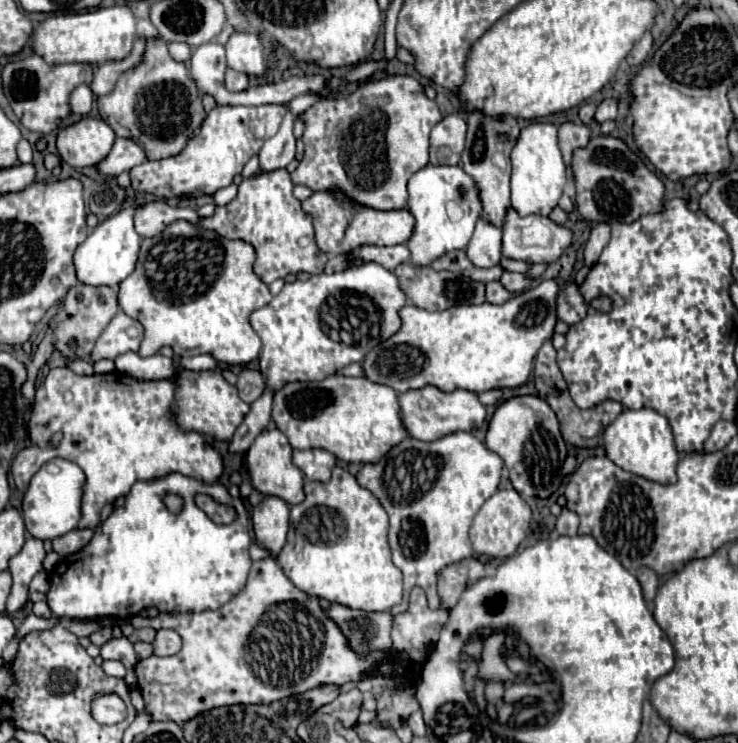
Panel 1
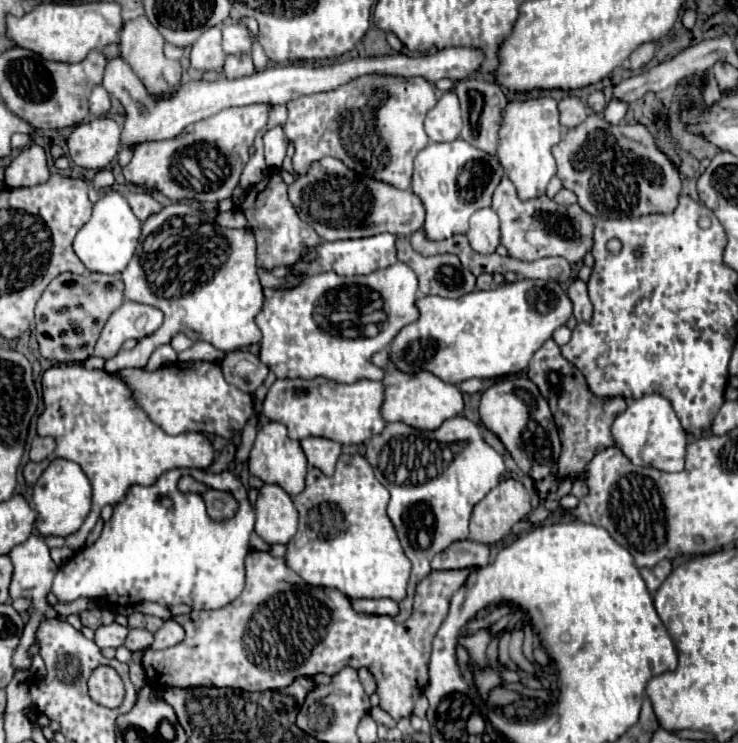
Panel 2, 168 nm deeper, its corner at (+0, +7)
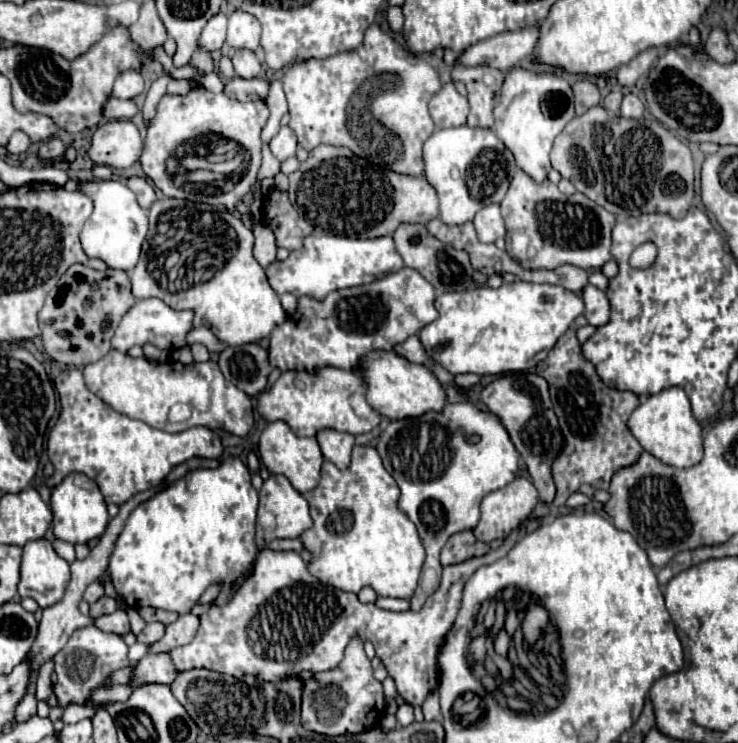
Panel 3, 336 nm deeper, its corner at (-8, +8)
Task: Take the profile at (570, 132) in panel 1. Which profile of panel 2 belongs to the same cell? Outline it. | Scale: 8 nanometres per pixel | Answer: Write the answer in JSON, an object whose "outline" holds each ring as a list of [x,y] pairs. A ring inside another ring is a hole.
{"outline":[[[570,96],[570,98],[560,100],[558,102],[558,110],[560,110],[560,124],[564,128],[576,128],[588,116],[586,104],[580,102],[576,96]]]}

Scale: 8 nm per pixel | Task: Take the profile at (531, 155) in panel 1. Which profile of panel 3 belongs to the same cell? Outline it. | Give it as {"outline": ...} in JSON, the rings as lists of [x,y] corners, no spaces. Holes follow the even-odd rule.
{"outline":[[[512,67],[504,75],[504,83],[496,95],[494,131],[498,139],[512,151],[516,165],[534,181],[542,183],[550,171],[550,149],[554,137],[574,117],[574,93],[568,81],[552,71],[528,71]]]}

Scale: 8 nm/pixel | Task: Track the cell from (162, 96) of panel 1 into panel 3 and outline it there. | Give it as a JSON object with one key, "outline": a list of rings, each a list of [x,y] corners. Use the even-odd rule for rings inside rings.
{"outline":[[[146,1],[140,7],[140,17],[134,25],[128,27],[132,39],[140,45],[144,53],[152,53],[156,45],[162,45],[166,41],[166,27],[162,19],[158,17],[154,1]]]}

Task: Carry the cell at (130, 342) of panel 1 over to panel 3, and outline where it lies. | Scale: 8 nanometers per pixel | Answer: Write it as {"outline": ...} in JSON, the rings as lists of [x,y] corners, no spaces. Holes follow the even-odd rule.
{"outline":[[[140,299],[136,305],[122,317],[114,337],[112,347],[126,353],[134,345],[154,345],[158,349],[182,349],[186,347],[186,335],[194,329],[192,325],[194,311],[176,311],[168,307],[162,299]]]}

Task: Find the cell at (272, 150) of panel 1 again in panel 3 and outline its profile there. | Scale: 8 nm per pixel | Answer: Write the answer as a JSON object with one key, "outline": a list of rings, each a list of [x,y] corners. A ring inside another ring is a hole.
{"outline":[[[282,127],[280,133],[270,141],[270,149],[280,161],[296,155],[296,145],[296,135],[294,131],[290,131],[290,127]]]}

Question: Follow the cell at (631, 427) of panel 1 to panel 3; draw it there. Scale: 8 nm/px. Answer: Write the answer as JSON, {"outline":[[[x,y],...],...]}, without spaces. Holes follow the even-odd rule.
{"outline":[[[668,387],[656,395],[644,397],[630,415],[628,427],[644,451],[672,467],[692,467],[702,459],[702,427],[692,415],[688,395],[680,387]]]}

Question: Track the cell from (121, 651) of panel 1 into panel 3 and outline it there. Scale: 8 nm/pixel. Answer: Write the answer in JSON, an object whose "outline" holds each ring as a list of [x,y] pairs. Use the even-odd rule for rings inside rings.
{"outline":[[[118,607],[110,615],[100,615],[98,619],[92,619],[94,625],[106,633],[116,633],[116,635],[126,635],[130,633],[130,623],[124,607]]]}

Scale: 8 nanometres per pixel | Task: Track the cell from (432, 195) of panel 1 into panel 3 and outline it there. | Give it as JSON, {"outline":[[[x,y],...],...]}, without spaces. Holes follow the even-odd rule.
{"outline":[[[468,125],[436,129],[424,143],[424,165],[426,179],[440,197],[440,219],[448,225],[472,221],[484,205],[500,203],[516,173],[512,153],[494,131]]]}

